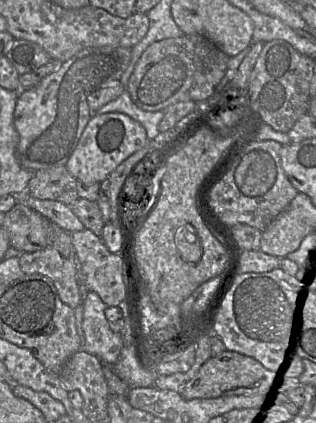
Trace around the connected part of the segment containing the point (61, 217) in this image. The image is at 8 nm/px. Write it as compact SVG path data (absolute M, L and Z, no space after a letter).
M28 192L20 196L20 201L69 233L85 229L81 221L66 204L53 200L37 199Z

